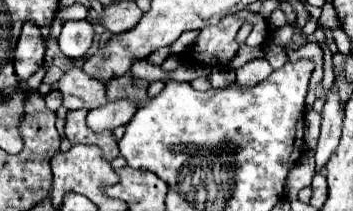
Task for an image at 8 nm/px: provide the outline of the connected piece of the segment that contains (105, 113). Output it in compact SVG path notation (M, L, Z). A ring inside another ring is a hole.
M117 99L117 101L109 101L103 107L91 109L87 115L87 125L93 131L103 131L103 129L115 129L119 125L125 125L135 111L139 109L139 103L131 101L131 99Z

